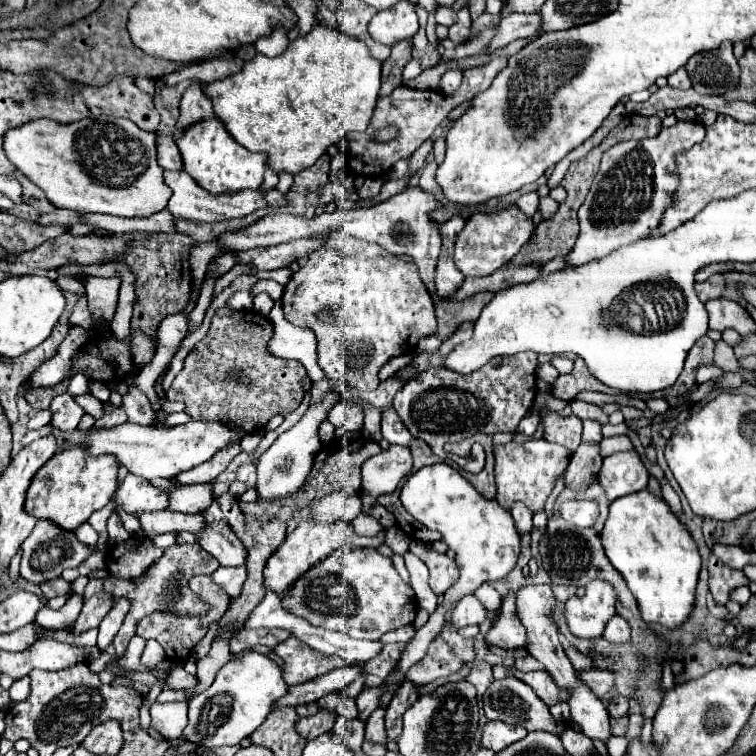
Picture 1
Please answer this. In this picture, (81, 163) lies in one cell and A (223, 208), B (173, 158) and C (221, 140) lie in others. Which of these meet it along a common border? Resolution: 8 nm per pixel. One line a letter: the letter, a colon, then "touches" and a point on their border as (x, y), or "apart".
A: touches (169, 188)
B: touches (157, 155)
C: apart

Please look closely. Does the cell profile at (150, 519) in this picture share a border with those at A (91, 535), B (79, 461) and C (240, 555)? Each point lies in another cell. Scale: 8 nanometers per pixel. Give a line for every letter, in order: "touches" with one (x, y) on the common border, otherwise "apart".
A: apart
B: apart
C: touches (202, 528)

